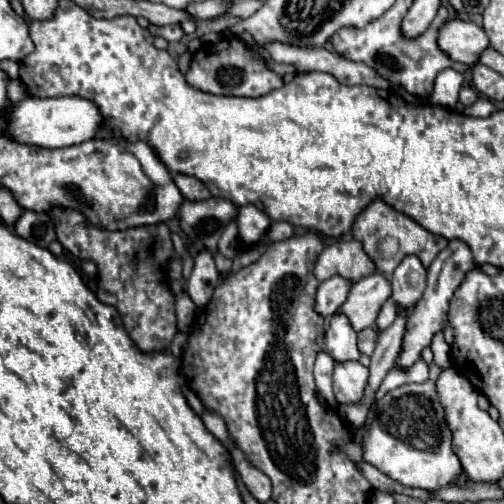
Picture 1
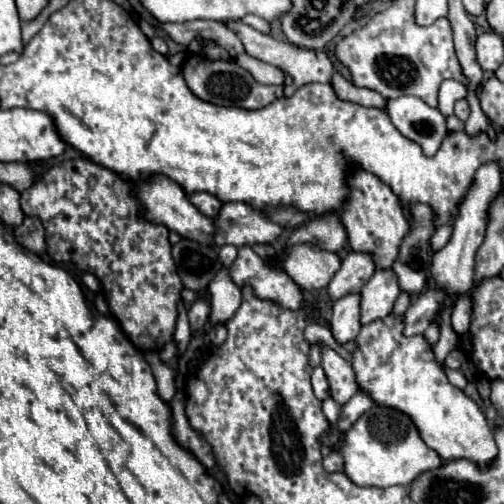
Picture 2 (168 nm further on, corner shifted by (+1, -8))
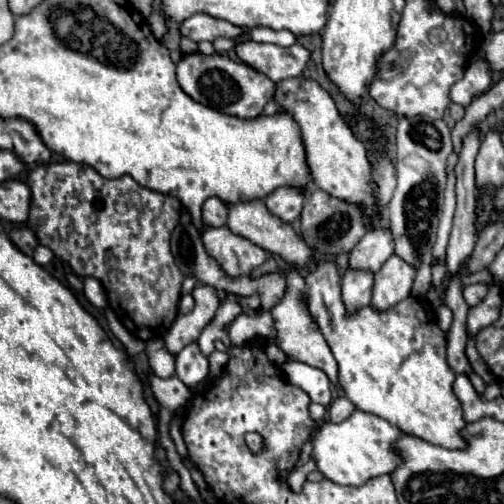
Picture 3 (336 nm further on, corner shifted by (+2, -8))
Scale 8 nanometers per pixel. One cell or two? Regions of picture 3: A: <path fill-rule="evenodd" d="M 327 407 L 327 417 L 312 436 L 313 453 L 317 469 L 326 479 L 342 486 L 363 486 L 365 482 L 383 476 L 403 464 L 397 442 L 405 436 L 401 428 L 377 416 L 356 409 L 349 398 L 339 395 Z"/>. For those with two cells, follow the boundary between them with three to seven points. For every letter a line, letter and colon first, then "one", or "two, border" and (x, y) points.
A: two, border (355, 408), (351, 415), (340, 422), (326, 419)

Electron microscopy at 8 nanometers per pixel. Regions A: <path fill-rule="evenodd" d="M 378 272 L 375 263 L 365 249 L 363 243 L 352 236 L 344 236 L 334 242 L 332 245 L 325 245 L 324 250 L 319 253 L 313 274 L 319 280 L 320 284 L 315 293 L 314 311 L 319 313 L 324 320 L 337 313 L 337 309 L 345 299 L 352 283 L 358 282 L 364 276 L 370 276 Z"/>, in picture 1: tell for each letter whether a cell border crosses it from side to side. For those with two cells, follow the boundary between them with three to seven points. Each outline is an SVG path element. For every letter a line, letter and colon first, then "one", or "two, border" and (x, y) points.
A: two, border (320, 282), (332, 275), (344, 276), (352, 282)

